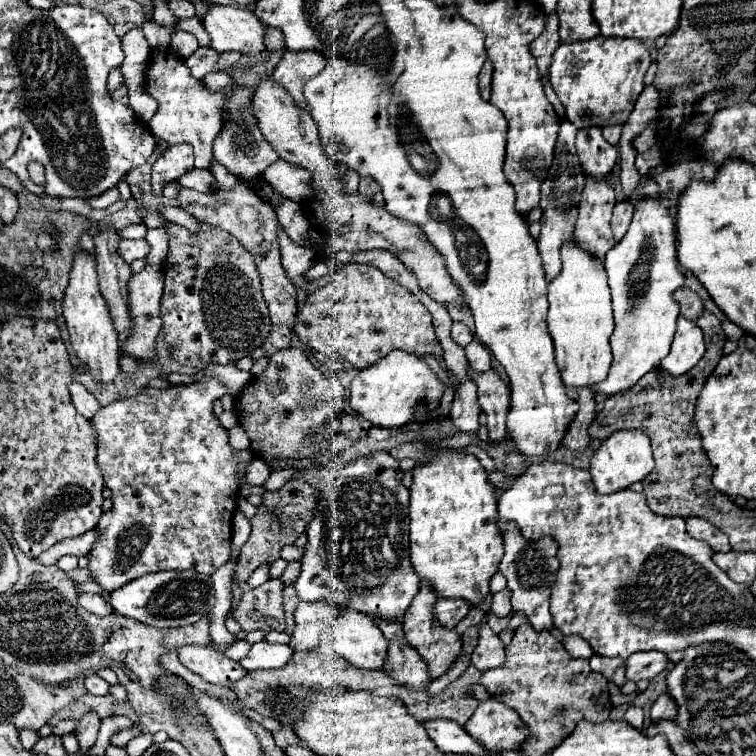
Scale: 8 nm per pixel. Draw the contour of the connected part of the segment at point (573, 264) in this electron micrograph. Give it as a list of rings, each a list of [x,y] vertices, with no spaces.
[[[570,238],[560,246],[562,270],[548,282],[548,332],[554,342],[556,364],[566,386],[592,386],[606,378],[612,354],[608,338],[614,330],[610,286],[602,260],[592,252],[580,248],[580,244]]]

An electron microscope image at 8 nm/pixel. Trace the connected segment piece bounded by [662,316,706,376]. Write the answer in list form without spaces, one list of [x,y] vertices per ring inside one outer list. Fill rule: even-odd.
[[[680,316],[670,354],[662,360],[662,368],[668,370],[672,376],[686,374],[690,368],[698,364],[704,350],[706,348],[704,348],[702,330],[694,322]]]

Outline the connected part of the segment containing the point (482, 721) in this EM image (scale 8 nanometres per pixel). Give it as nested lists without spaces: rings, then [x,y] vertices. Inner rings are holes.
[[[494,698],[480,700],[464,728],[490,752],[518,750],[528,738],[520,716]]]

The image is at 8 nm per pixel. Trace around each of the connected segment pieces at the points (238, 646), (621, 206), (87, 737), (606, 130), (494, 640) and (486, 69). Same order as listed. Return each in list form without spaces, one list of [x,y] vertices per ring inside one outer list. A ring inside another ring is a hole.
[[[234,640],[228,648],[226,648],[226,656],[228,658],[232,658],[232,660],[242,660],[246,654],[248,654],[248,650],[250,650],[250,644],[246,642],[246,640]]]
[[[624,200],[624,202],[618,202],[614,206],[614,214],[612,214],[612,234],[618,240],[622,240],[622,236],[626,234],[628,226],[630,226],[630,220],[632,220],[632,214],[634,214],[634,208],[632,208],[632,202],[630,200]]]
[[[90,710],[88,714],[84,714],[78,722],[78,742],[80,742],[80,748],[82,750],[88,750],[94,746],[96,742],[96,734],[98,734],[98,728],[100,728],[100,718],[94,710]]]
[[[614,124],[614,126],[604,126],[604,128],[602,128],[602,136],[604,136],[610,144],[618,144],[620,134],[622,134],[622,126],[620,126],[620,124]]]
[[[480,624],[478,634],[480,636],[478,636],[478,644],[472,652],[472,664],[482,672],[502,666],[502,662],[504,662],[504,644],[500,642],[498,634],[488,624]]]
[[[486,60],[480,72],[480,94],[484,100],[490,100],[490,84],[492,84],[492,62]]]

